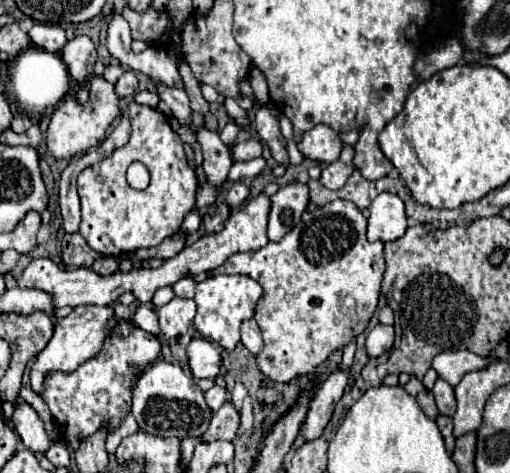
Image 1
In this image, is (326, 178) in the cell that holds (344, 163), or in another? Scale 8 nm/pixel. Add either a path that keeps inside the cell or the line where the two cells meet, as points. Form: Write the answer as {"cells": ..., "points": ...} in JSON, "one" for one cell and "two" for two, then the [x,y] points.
{"cells":"one","points":[[328,184]]}

